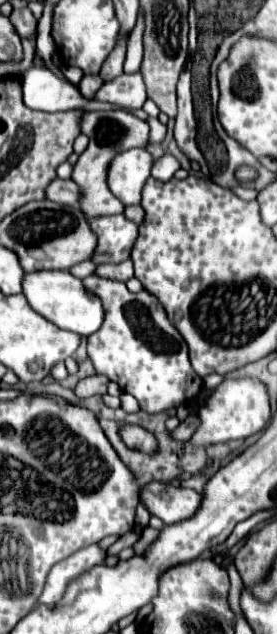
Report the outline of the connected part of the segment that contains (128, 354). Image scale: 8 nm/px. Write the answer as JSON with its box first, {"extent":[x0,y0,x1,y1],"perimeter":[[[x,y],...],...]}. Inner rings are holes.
{"extent":[83,276,203,414],"perimeter":[[[97,276],[85,278],[83,284],[87,286],[87,290],[91,290],[91,294],[99,296],[103,304],[103,312],[105,312],[101,328],[87,338],[87,354],[95,370],[99,374],[109,376],[109,380],[119,384],[123,392],[133,394],[139,402],[139,408],[149,414],[159,414],[163,410],[177,408],[181,404],[189,404],[191,400],[195,400],[195,396],[203,388],[203,380],[191,368],[191,362],[187,356],[187,344],[183,336],[177,332],[177,328],[169,322],[167,312],[157,302],[157,298],[149,294],[147,290],[141,290],[139,294],[131,294],[123,282],[113,282],[113,280],[105,280]]]}

